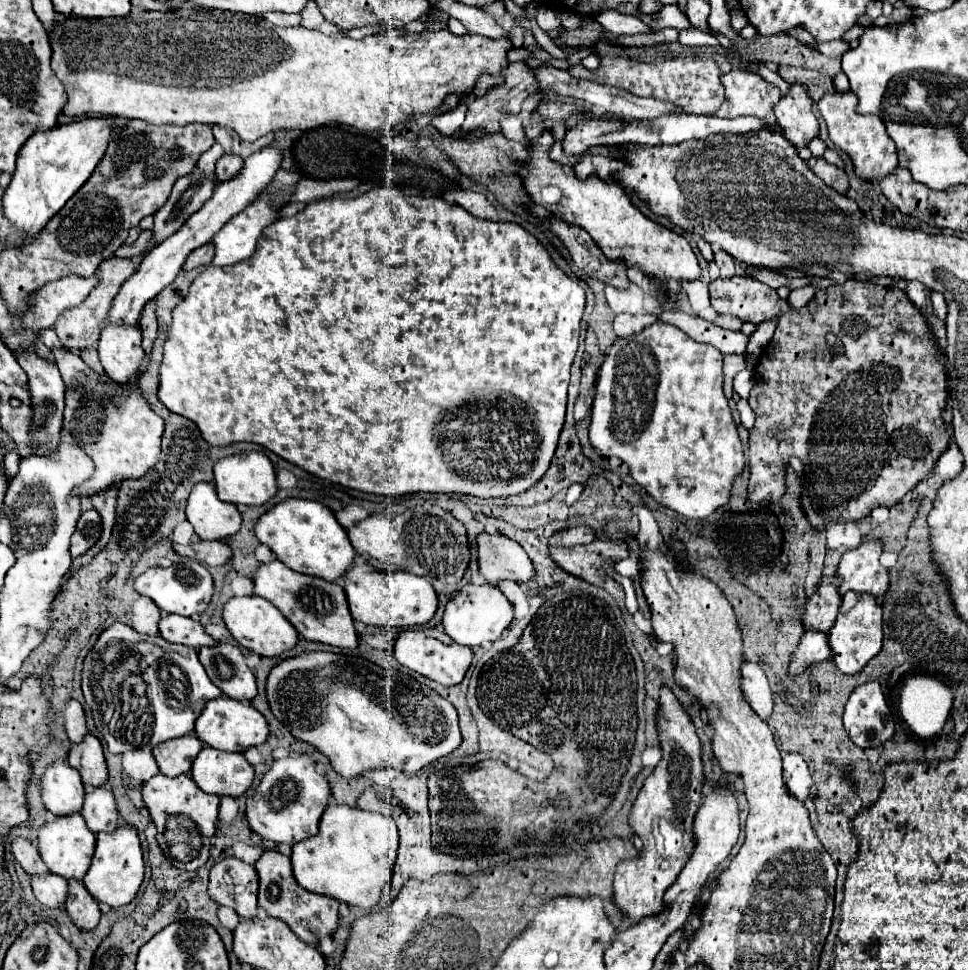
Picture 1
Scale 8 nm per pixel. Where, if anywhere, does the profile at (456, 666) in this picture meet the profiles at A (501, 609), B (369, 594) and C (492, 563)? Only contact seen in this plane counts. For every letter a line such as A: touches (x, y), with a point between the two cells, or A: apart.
A: touches (453, 639)
B: touches (410, 627)
C: apart

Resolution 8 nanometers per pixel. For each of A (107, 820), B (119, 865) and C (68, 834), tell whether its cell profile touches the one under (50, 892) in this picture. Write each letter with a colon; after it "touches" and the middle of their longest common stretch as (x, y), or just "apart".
A: apart
B: apart
C: touches (59, 875)

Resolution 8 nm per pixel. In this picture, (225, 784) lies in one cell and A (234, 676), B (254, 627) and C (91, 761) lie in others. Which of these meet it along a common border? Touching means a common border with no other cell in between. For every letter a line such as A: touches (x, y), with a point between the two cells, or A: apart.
A: apart
B: apart
C: apart

